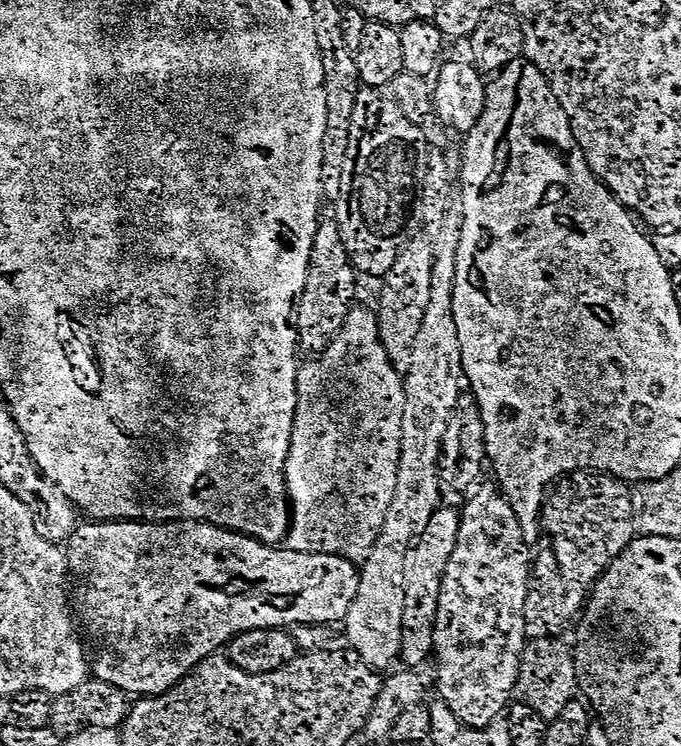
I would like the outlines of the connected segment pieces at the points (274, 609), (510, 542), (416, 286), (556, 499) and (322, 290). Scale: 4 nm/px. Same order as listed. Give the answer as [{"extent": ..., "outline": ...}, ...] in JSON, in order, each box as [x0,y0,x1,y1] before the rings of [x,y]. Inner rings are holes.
[{"extent":[66,520,360,698],"outline":[[[194,520],[183,522],[84,522],[77,527],[76,532],[66,542],[66,555],[68,558],[68,571],[71,579],[76,579],[76,592],[80,595],[80,616],[84,619],[84,624],[88,627],[88,632],[92,635],[92,644],[96,647],[96,653],[90,656],[90,672],[95,679],[110,686],[116,686],[118,690],[127,692],[136,698],[147,698],[149,696],[160,696],[163,692],[168,692],[176,683],[188,673],[193,672],[202,661],[208,656],[215,656],[238,634],[246,634],[250,630],[266,630],[267,628],[287,628],[295,629],[295,624],[336,624],[339,625],[350,614],[350,606],[354,606],[354,598],[358,594],[360,585],[360,573],[357,565],[353,561],[341,556],[327,556],[326,554],[314,554],[313,552],[295,552],[286,546],[269,546],[263,544],[261,540],[256,540],[252,536],[243,536],[240,532],[230,532],[227,528],[220,528],[217,524],[205,524]]]},{"extent":[434,488,534,728],"outline":[[[492,488],[473,491],[467,497],[468,505],[460,512],[458,542],[442,578],[438,618],[434,626],[434,665],[439,699],[450,706],[454,718],[458,718],[466,728],[491,728],[507,713],[516,694],[524,646],[529,641],[526,634],[526,590],[534,556],[508,499]]]},{"extent":[378,235,434,374],"outline":[[[413,235],[406,241],[404,249],[398,254],[398,262],[394,262],[394,266],[382,280],[384,289],[380,292],[380,308],[378,307],[380,337],[390,362],[402,374],[407,373],[410,366],[410,354],[414,346],[414,338],[418,338],[418,330],[422,330],[422,318],[426,315],[426,305],[430,303],[430,274],[434,270],[432,245],[431,239],[423,240],[422,237]]]},{"extent":[542,475,638,580],"outline":[[[601,475],[599,480],[600,492],[579,492],[574,485],[568,484],[572,482],[564,482],[545,499],[542,528],[547,539],[548,536],[552,539],[550,550],[558,562],[562,562],[560,569],[564,580],[568,577],[568,558],[572,558],[572,574],[603,576],[604,571],[637,539],[638,504],[632,501],[632,492],[628,489],[631,487],[615,476]]]},{"extent":[295,230,358,354],"outline":[[[321,230],[317,232],[310,254],[306,286],[298,301],[299,311],[301,313],[304,311],[305,318],[312,323],[295,325],[298,348],[301,353],[319,354],[328,349],[330,342],[342,330],[342,326],[348,320],[348,313],[354,307],[352,291],[356,288],[356,279],[358,279],[358,273],[348,261],[346,246],[342,242],[339,231]]]}]

